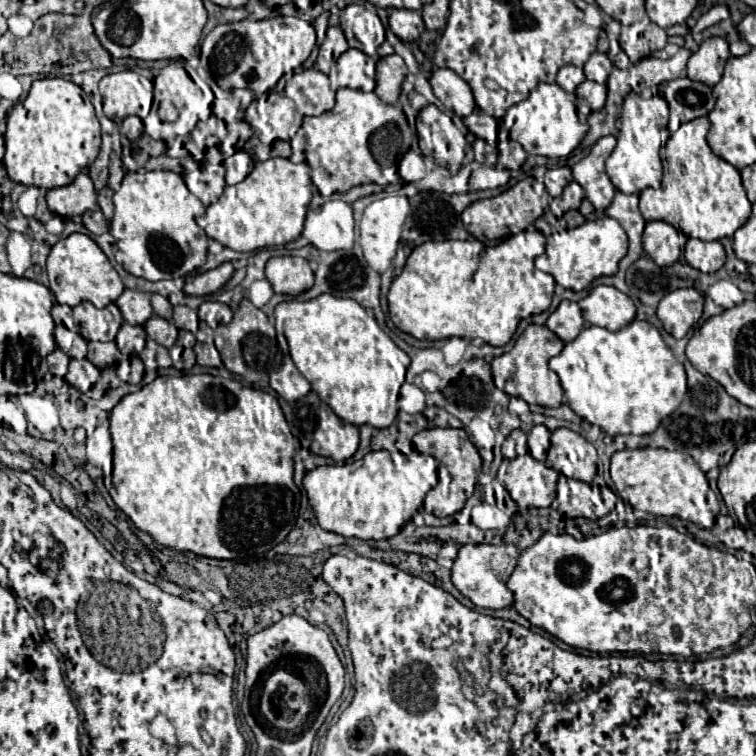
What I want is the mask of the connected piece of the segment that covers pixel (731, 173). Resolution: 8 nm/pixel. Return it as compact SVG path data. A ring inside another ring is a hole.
M696 118L682 124L668 138L664 146L668 174L664 174L660 190L640 192L640 212L644 220L668 222L688 238L724 240L732 238L734 232L750 218L752 204L746 198L740 172L710 150L706 142L708 128L708 118Z

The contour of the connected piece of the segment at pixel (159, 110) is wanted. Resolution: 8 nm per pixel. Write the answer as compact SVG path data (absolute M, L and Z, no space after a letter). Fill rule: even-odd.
M180 60L170 62L166 68L160 70L160 74L153 81L153 104L147 118L143 120L144 133L155 140L169 142L176 136L185 136L194 130L194 126L200 120L208 120L212 110L212 102L204 102L202 90L194 84L194 80L184 70L184 64Z

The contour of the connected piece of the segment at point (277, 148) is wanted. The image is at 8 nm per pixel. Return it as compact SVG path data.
M277 140L272 144L271 156L274 158L288 158L292 155L290 141Z

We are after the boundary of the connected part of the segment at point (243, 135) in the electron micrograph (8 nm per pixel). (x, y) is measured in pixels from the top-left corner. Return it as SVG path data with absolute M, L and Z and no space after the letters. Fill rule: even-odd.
M245 120L230 123L227 125L227 131L226 138L219 145L224 158L230 157L237 151L242 150L244 144L253 135L252 128Z

